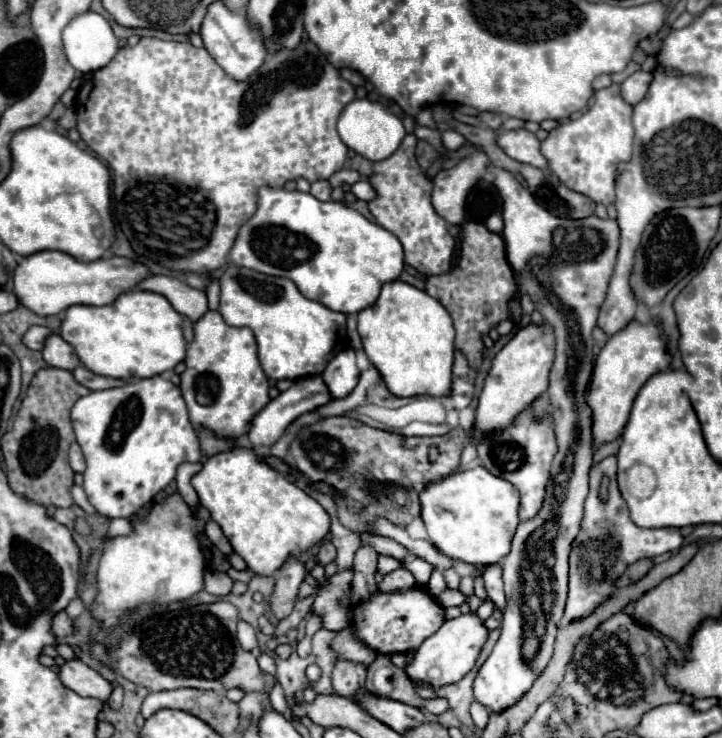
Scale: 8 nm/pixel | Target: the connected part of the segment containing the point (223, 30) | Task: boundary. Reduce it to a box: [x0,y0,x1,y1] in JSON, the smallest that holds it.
[199,2,267,80]

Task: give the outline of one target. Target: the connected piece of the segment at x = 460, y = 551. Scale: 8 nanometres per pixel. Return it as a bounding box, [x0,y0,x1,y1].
[421,466,519,566]

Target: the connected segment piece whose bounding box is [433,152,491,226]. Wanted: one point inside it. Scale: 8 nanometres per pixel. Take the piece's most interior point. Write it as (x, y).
(450, 187)

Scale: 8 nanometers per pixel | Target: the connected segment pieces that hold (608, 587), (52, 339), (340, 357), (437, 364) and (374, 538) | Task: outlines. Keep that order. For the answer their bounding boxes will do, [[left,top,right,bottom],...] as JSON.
[[565,456,683,622],[43,334,81,370],[323,350,359,398],[359,280,455,398],[361,534,411,560]]

